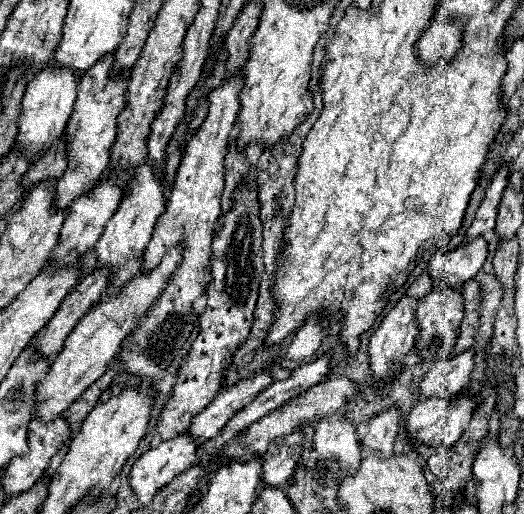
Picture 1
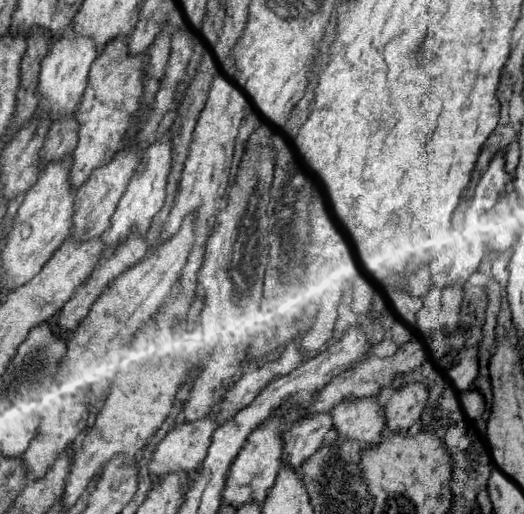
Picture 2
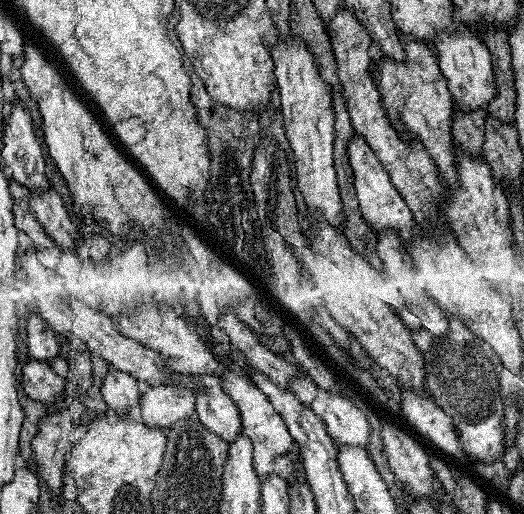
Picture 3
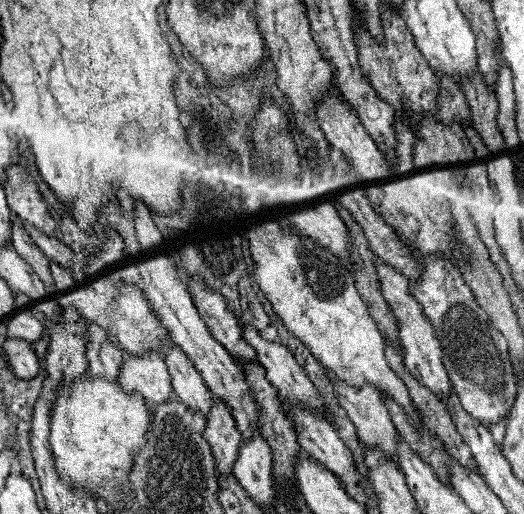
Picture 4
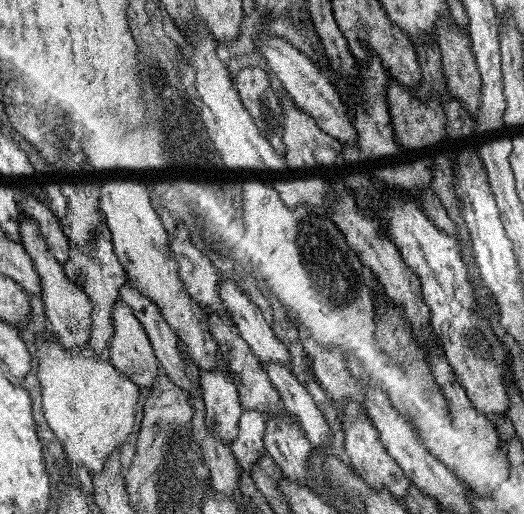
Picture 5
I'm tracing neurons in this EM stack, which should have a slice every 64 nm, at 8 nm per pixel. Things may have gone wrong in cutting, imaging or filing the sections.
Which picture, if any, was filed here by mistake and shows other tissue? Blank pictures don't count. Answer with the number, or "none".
none

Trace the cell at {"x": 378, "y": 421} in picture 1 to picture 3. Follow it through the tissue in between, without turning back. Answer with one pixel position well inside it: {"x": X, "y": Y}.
{"x": 120, "y": 392}

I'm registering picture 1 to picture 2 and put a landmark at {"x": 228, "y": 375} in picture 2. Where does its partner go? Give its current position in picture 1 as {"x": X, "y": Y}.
{"x": 216, "y": 383}

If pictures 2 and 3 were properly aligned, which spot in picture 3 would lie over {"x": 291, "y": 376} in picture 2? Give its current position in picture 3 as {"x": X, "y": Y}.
{"x": 243, "y": 366}

